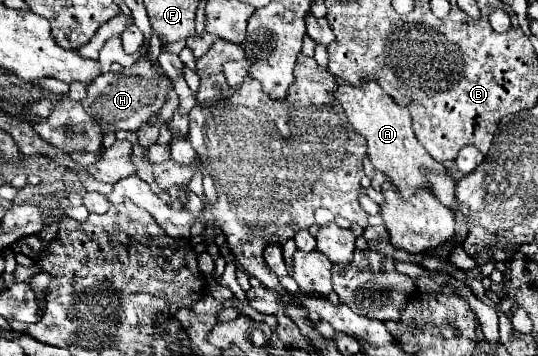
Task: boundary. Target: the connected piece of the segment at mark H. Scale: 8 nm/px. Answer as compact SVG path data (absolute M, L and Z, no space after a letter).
M143 54L131 68L101 74L87 88L87 98L81 104L87 110L87 114L95 118L95 122L103 122L103 132L137 130L143 122L149 120L151 114L161 110L171 88L173 88L173 82L165 74L157 72L151 58Z

